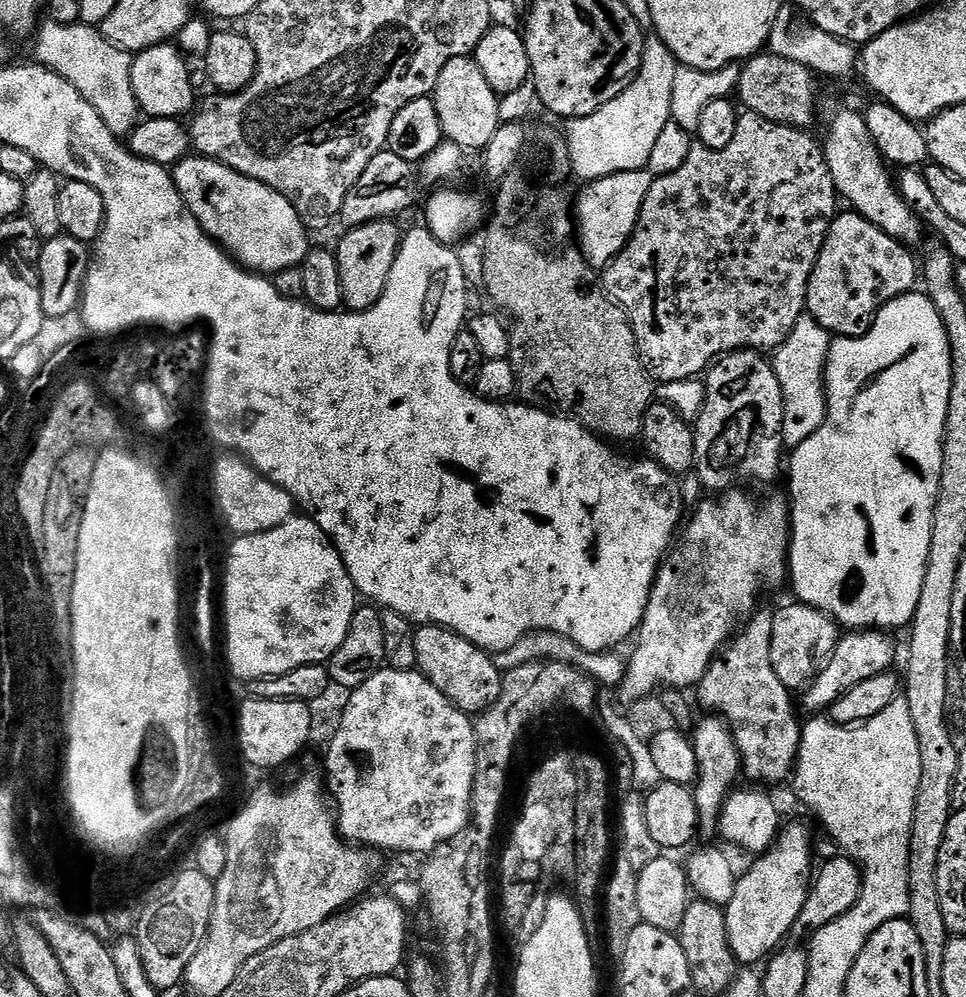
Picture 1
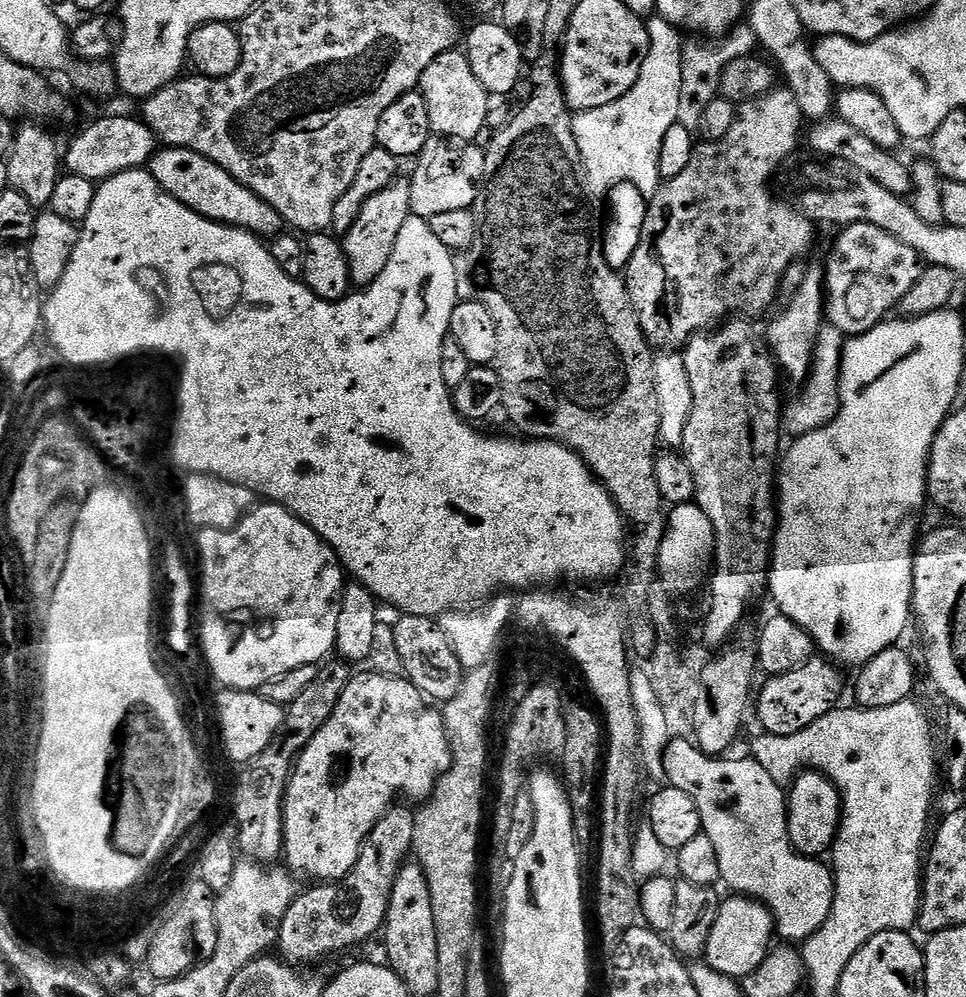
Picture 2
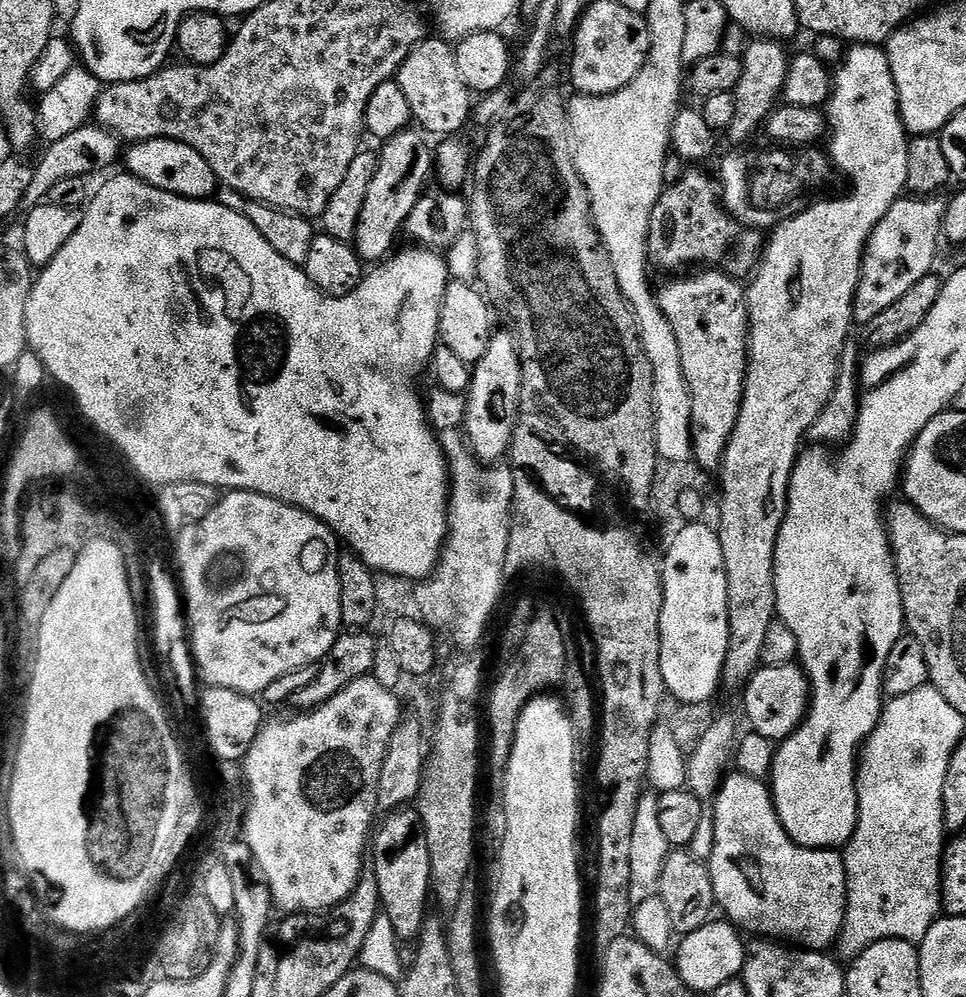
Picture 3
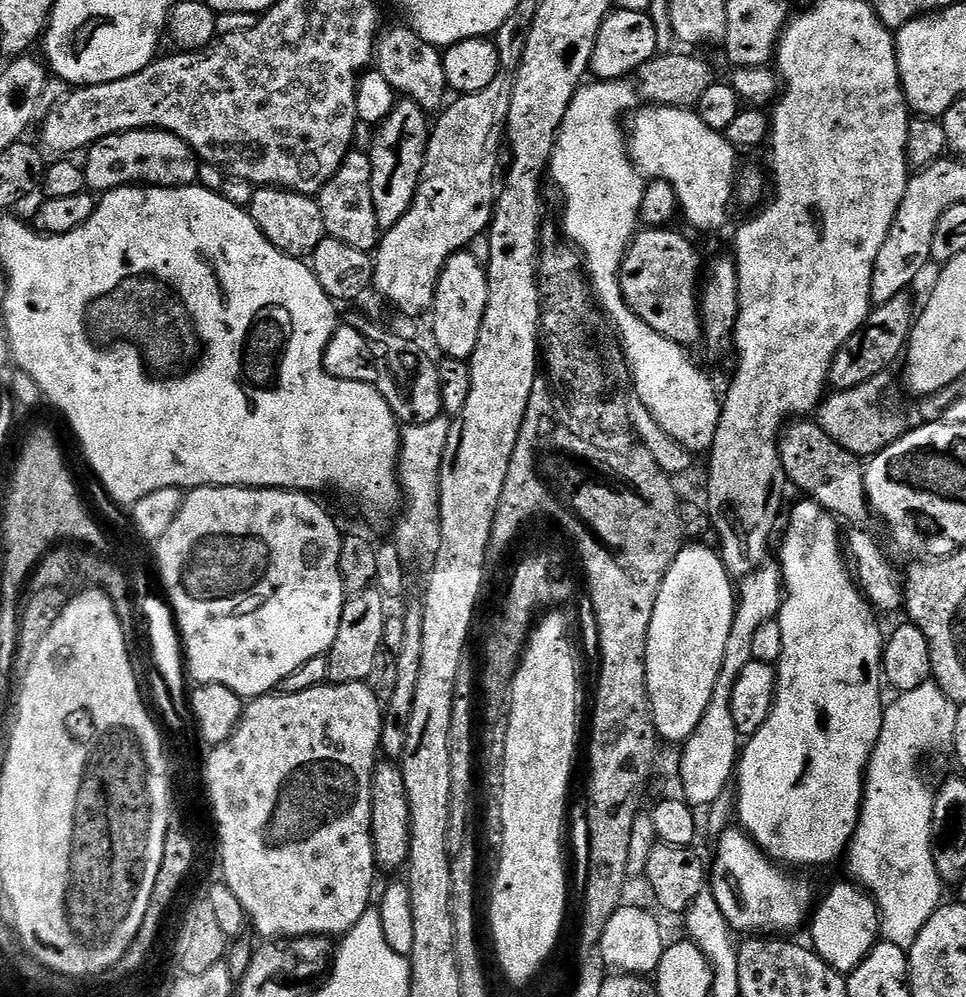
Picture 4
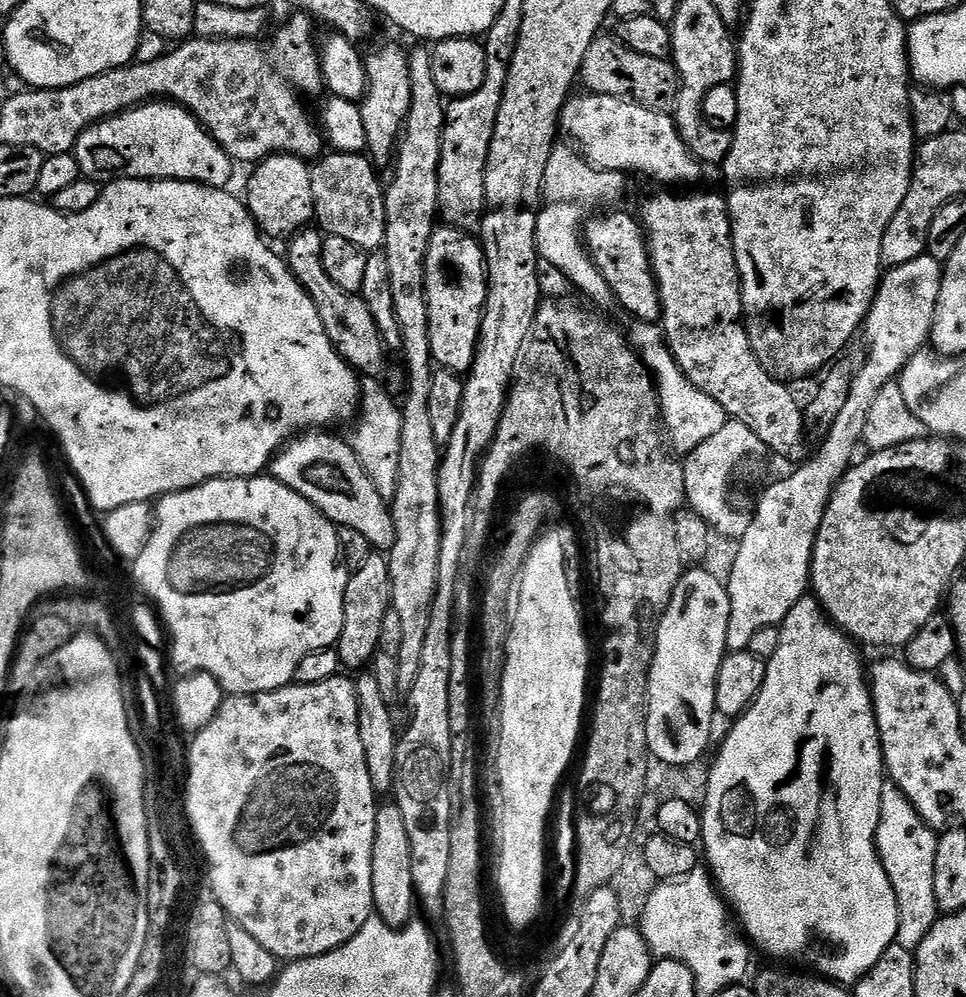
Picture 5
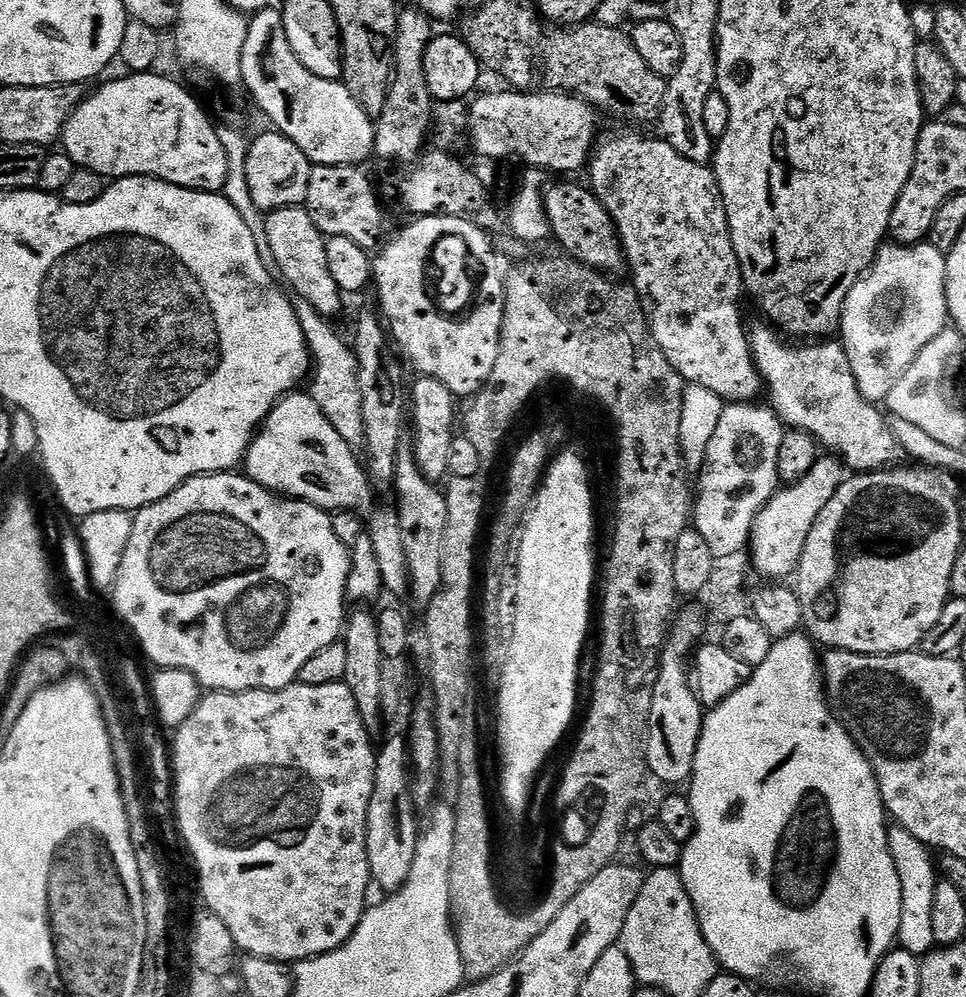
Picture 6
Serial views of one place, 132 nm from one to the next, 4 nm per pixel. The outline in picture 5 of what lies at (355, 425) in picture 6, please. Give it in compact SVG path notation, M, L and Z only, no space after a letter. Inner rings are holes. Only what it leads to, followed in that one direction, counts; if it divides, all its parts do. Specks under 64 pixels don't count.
M368 382L362 388L362 407L355 421L356 429L350 435L350 447L366 474L374 482L378 494L391 502L398 486L398 458L402 454L401 405L388 397L380 382ZM360 420L360 421L359 421Z

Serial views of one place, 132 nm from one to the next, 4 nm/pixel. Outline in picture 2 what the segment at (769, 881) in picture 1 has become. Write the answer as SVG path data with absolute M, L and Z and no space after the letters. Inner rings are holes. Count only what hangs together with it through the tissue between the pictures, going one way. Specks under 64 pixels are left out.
M732 894L729 897L729 900L727 897L721 903L720 913L714 922L714 930L710 930L710 942L706 946L703 959L707 961L708 966L718 971L719 974L743 978L749 976L754 970L758 970L758 966L762 966L762 962L773 947L774 921L770 909L760 903L759 900L753 900L751 896L742 896L739 894Z

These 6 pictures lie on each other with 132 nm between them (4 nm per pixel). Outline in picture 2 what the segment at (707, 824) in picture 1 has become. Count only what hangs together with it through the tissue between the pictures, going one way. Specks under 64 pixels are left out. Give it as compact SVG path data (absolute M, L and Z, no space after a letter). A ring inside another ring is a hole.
M728 646L715 658L712 658L701 674L705 686L702 702L694 707L692 726L694 742L707 756L723 757L724 752L740 736L740 727L744 724L744 715L749 715L750 701L754 696L752 679L758 676L758 661L751 647L732 648Z

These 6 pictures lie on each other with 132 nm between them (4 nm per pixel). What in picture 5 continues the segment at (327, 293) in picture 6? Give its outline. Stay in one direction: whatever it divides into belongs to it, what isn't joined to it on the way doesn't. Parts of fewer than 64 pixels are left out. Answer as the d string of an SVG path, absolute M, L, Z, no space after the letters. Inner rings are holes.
M304 229L289 239L286 263L317 307L323 335L330 341L337 354L352 365L357 373L365 372L368 378L380 378L388 360L384 357L386 355L384 339L376 329L376 323L370 314L370 306L366 306L363 296L334 286L330 274L326 274L326 266L322 266L324 236L319 231L316 233L313 230L315 229Z

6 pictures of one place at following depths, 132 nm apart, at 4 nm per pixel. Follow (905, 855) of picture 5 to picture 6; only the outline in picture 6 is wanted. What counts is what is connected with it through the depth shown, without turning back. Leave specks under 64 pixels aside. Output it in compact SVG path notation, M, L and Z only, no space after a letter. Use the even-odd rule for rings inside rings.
M899 826L889 827L888 845L890 854L894 858L894 866L898 870L898 882L902 882L902 922L898 944L910 954L923 958L933 951L936 944L934 926L930 923L930 910L934 906L938 864L927 844L918 842L914 834Z

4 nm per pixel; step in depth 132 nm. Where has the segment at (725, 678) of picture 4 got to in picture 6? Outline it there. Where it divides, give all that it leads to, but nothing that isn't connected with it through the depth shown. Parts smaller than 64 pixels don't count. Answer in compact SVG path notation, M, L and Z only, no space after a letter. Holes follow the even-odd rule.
M888 242L881 247L880 253L876 255L876 260L868 267L867 272L860 277L860 281L854 286L854 290L850 290L850 294L846 296L838 336L843 343L846 358L850 358L850 370L854 370L854 382L858 382L858 390L862 394L862 398L866 398L869 404L879 405L881 402L887 401L890 390L894 390L898 378L902 378L902 374L906 374L906 370L910 370L910 362L914 362L914 358L918 358L918 354L922 354L926 342L931 342L933 338L938 338L938 334L949 327L950 317L948 314L948 299L946 298L947 265L948 261L945 253L938 251L931 242L918 244ZM817 459L816 464L798 482L781 487L760 513L750 533L748 550L753 569L760 572L766 580L780 580L782 576L791 577L800 564L802 550L810 530L822 514L822 506L834 498L846 479L846 469L839 459Z

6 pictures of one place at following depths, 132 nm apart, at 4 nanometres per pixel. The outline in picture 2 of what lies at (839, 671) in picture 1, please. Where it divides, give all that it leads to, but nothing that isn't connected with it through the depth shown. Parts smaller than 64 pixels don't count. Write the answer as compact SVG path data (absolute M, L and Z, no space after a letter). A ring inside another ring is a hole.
M816 654L798 670L767 677L754 700L754 716L756 712L764 727L761 729L770 736L798 734L798 730L806 730L806 726L830 714L841 703L840 695L844 692L844 676L839 671L843 672L833 661Z

